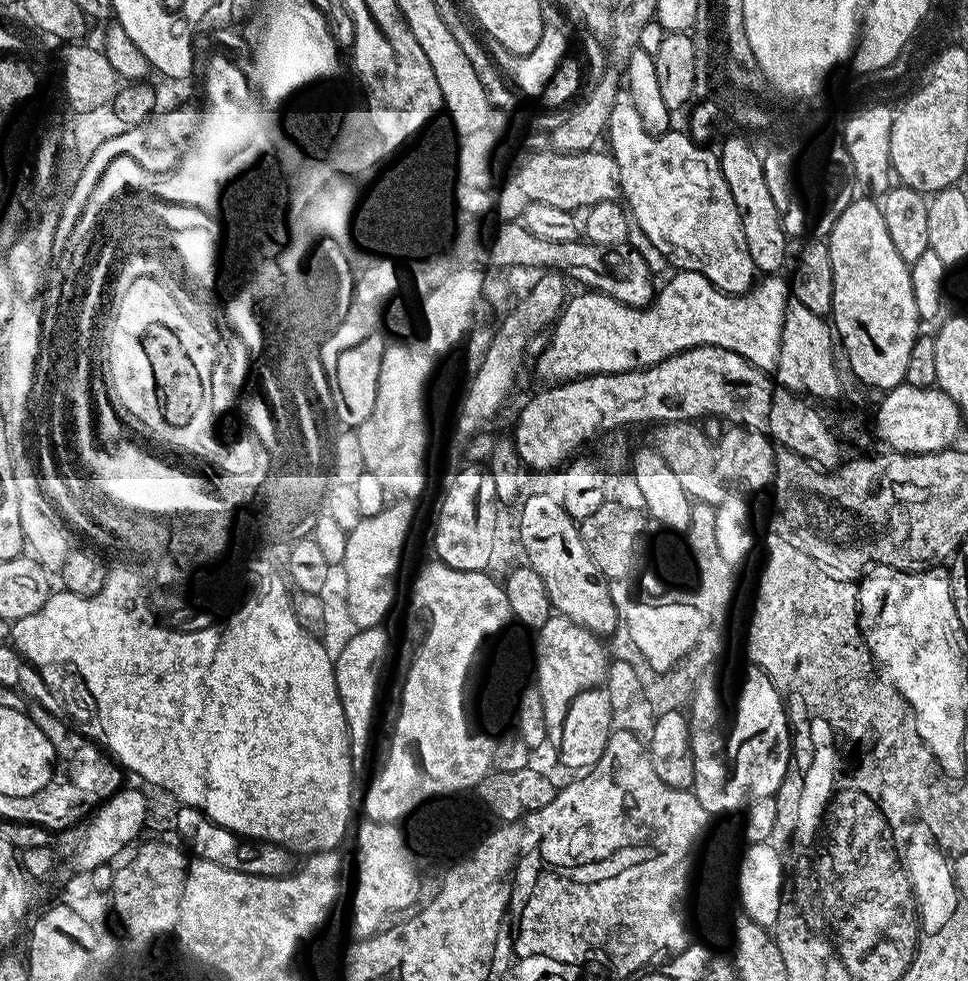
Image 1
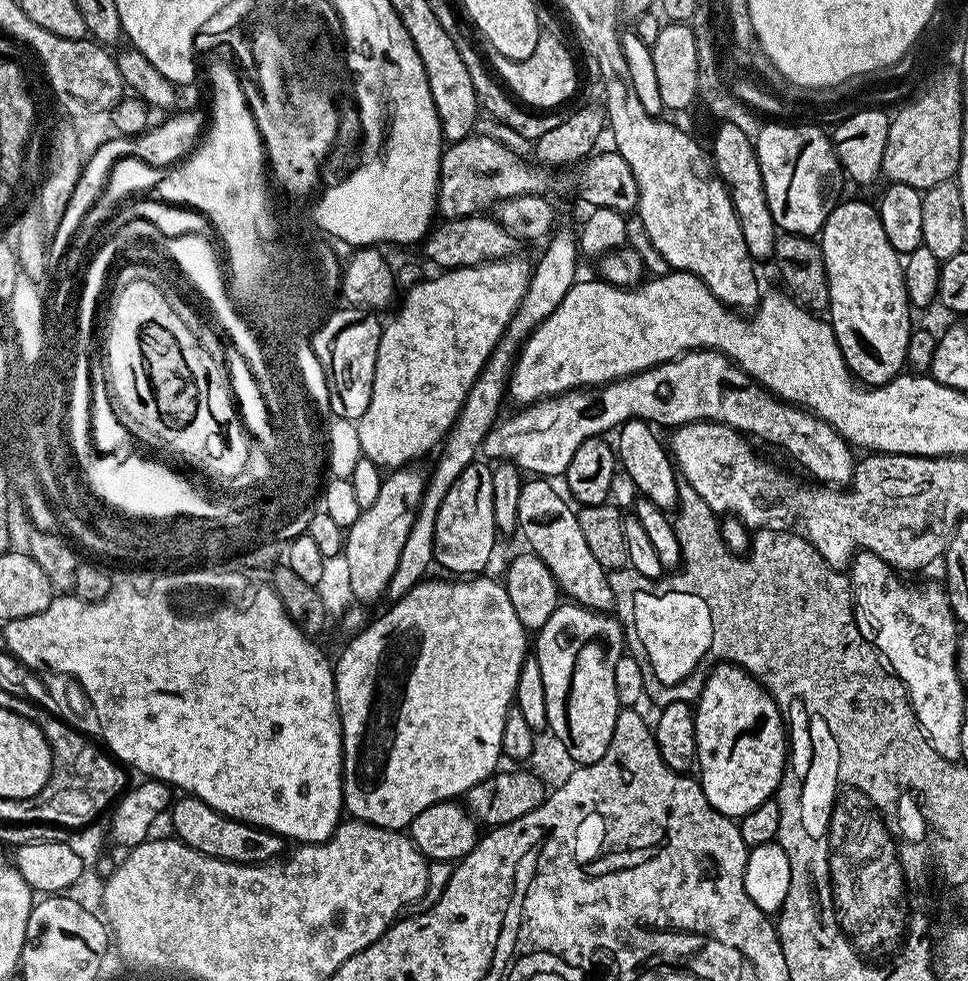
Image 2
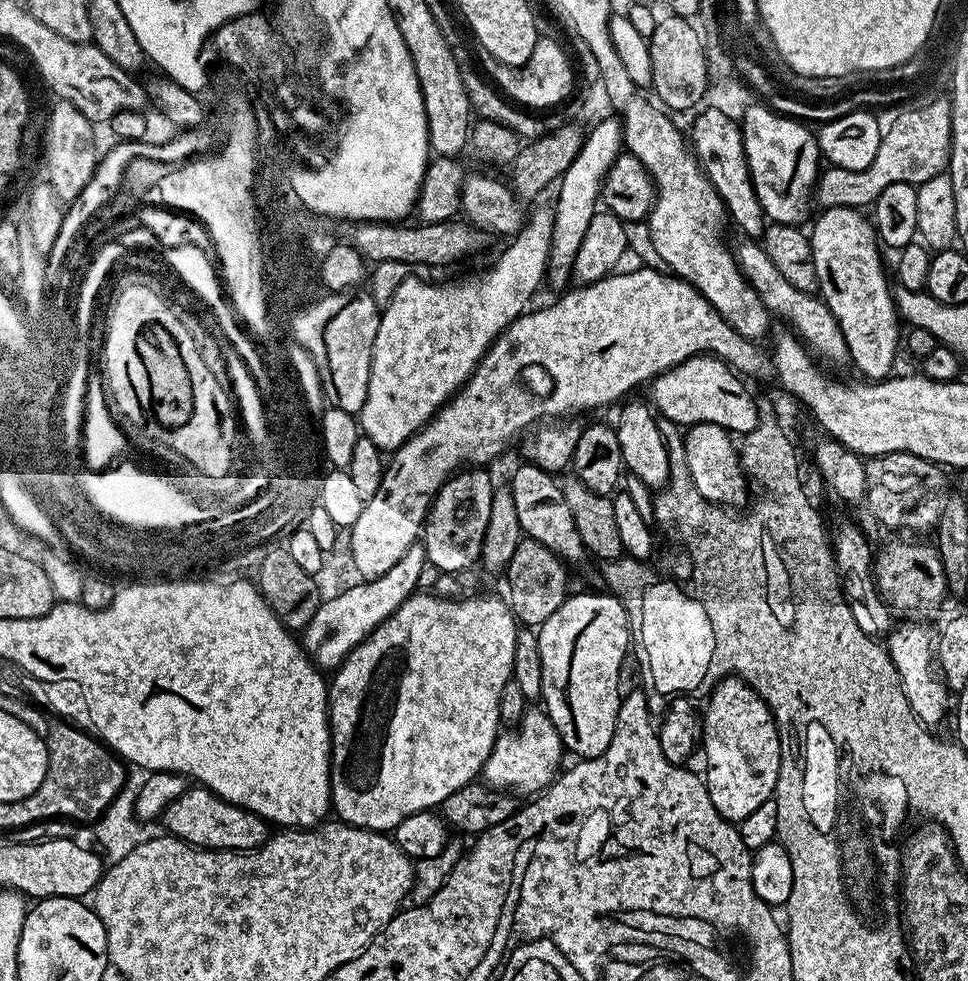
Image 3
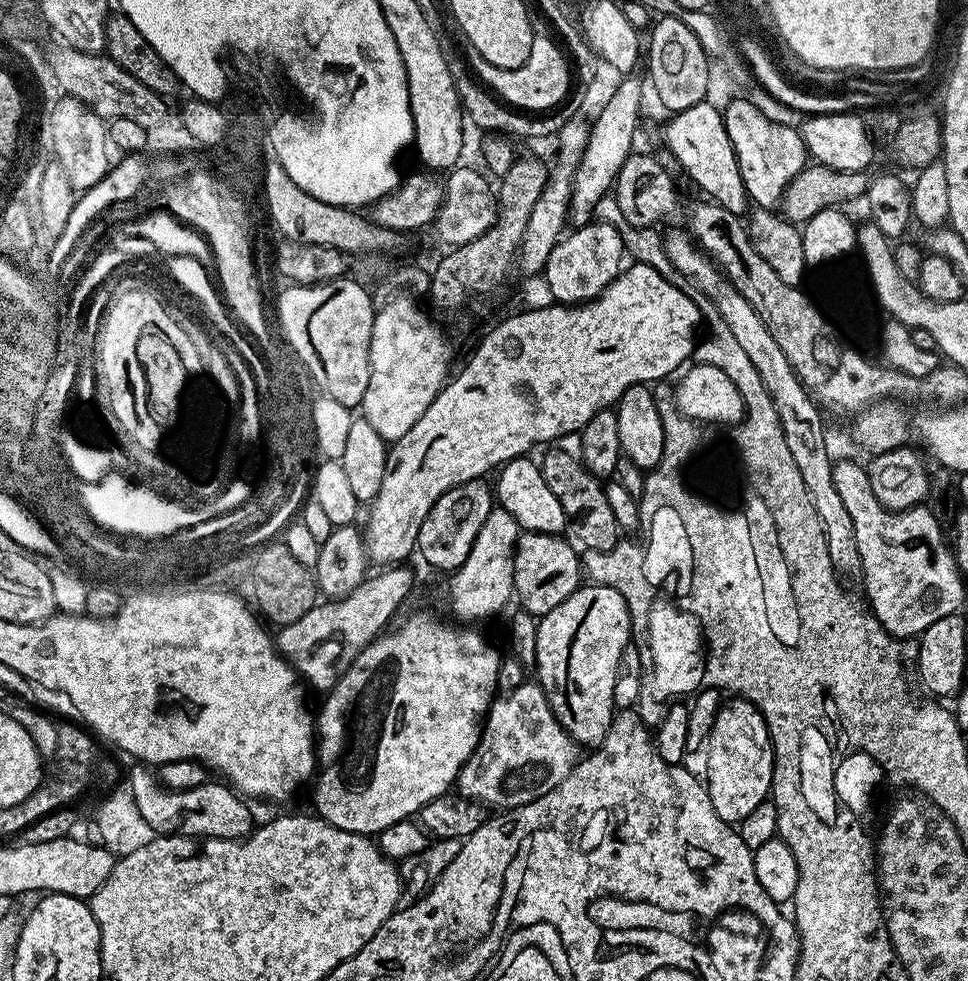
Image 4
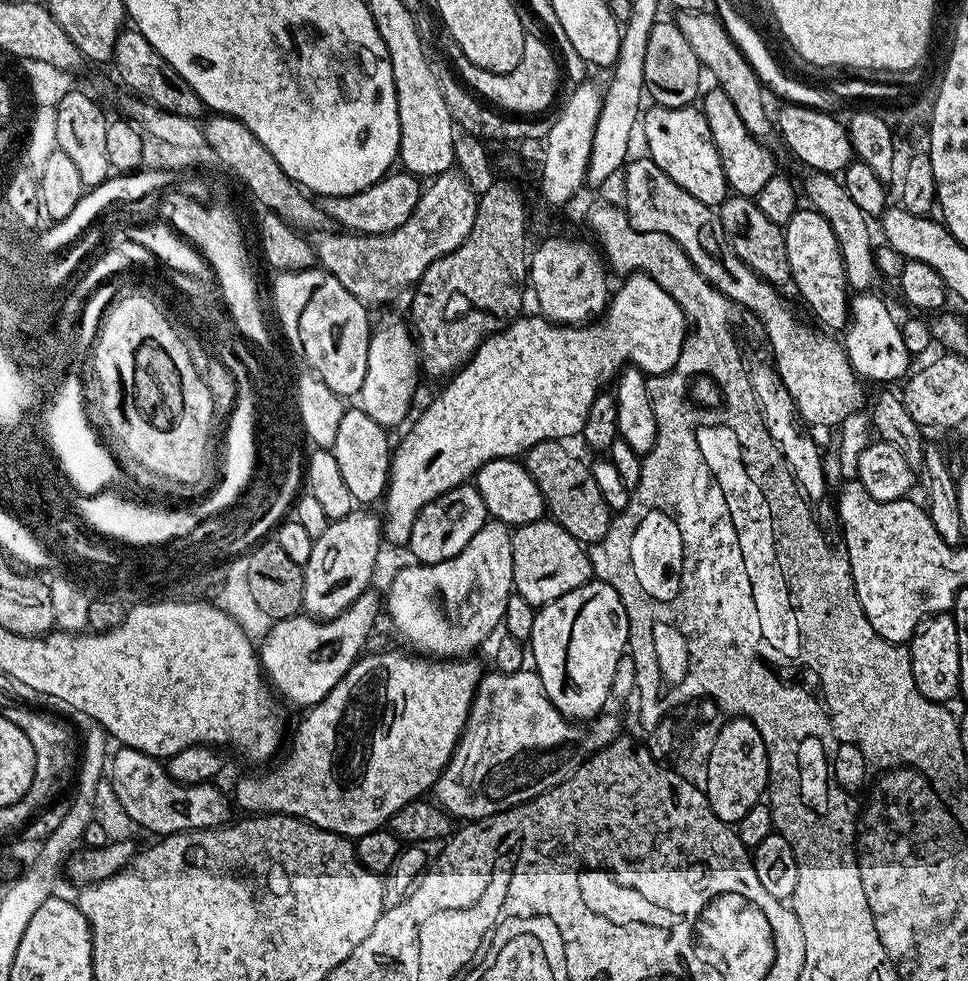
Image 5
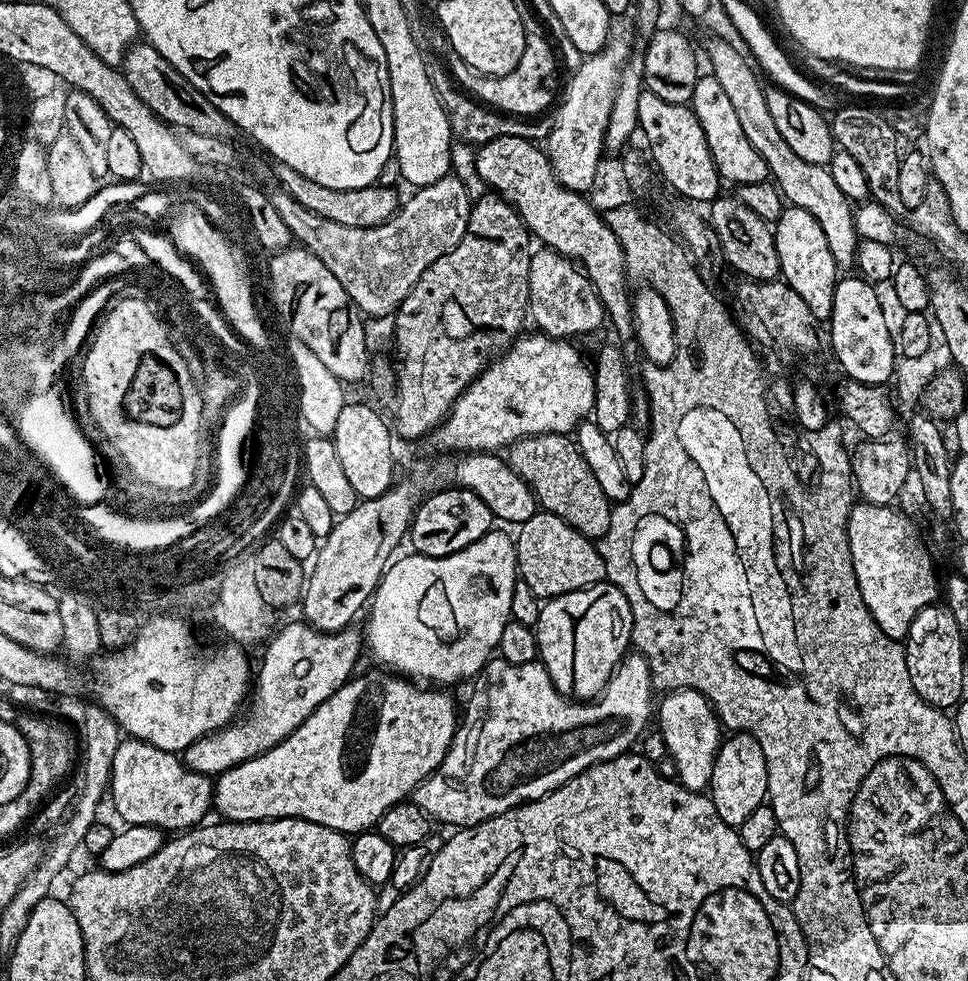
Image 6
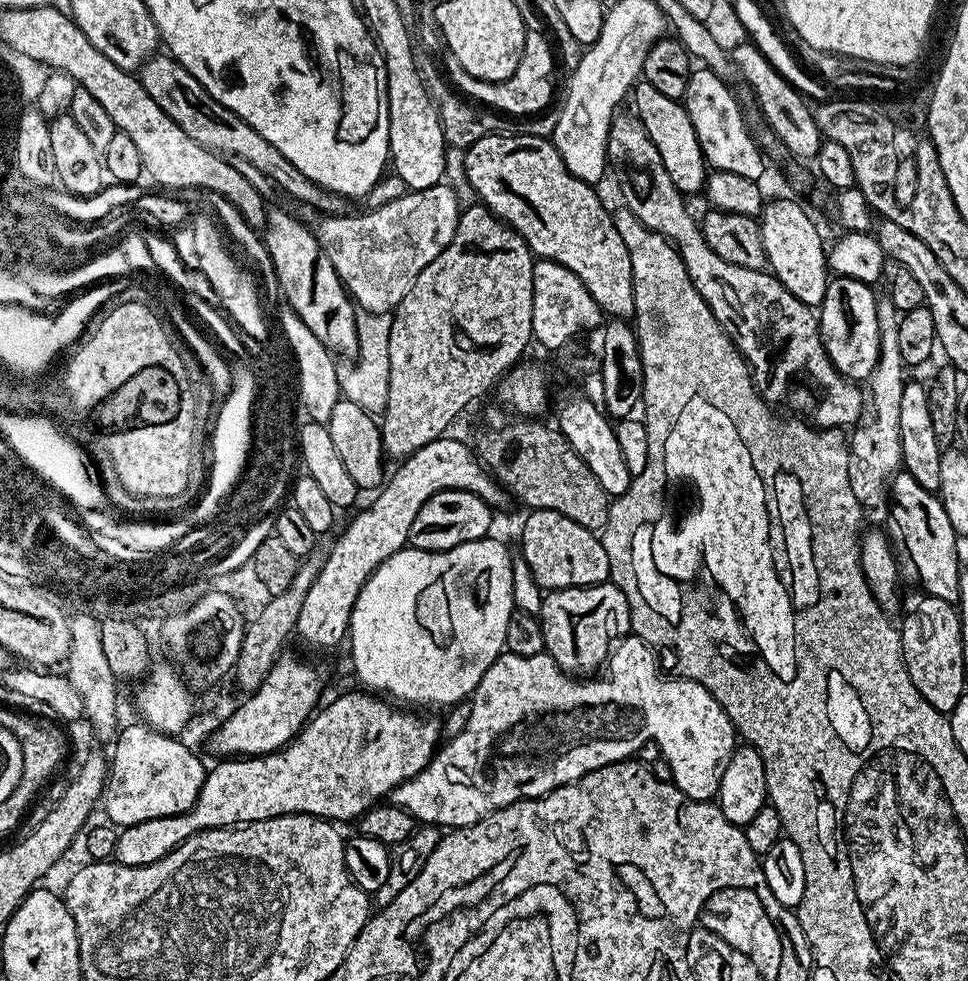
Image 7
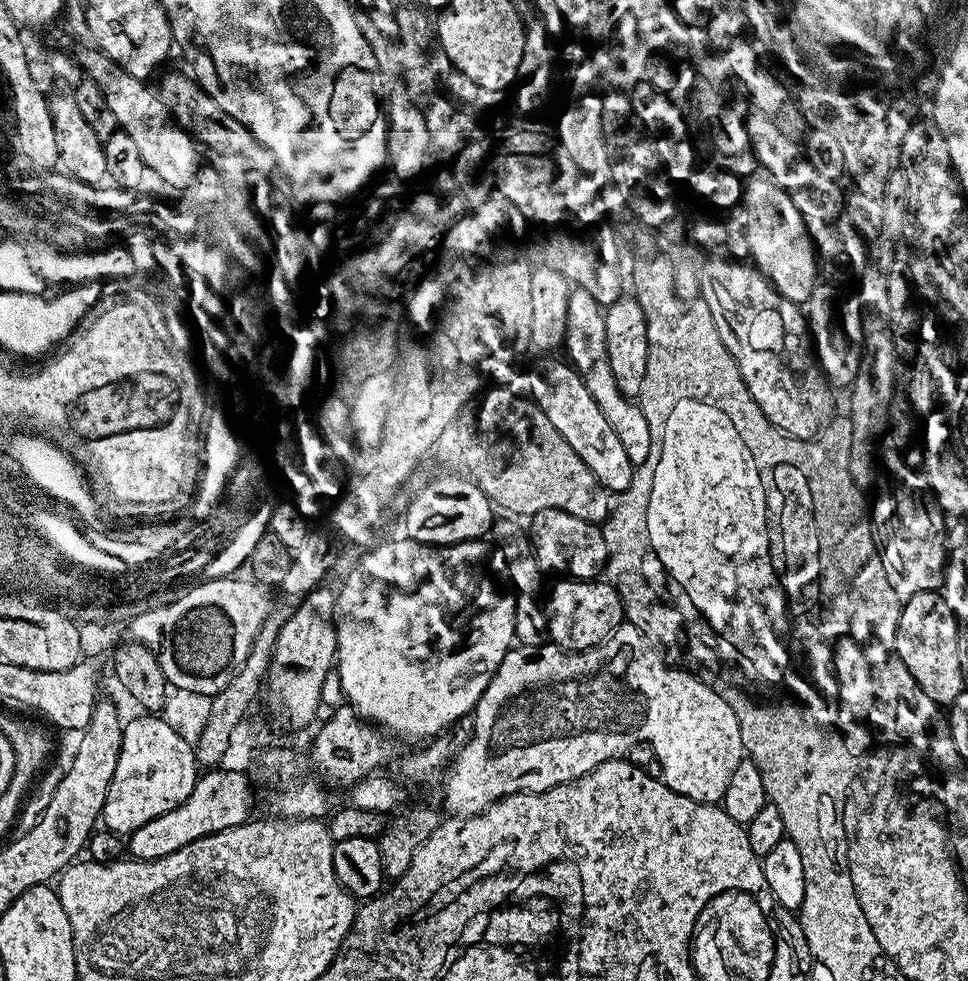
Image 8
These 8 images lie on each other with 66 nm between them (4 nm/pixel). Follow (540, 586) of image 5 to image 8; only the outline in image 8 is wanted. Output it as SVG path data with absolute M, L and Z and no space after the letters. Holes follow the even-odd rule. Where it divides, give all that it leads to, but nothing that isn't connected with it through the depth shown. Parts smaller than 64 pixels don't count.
M540 510L538 514L529 517L528 524L529 540L535 550L535 557L546 574L593 580L605 571L608 547L599 525L588 523L562 510Z

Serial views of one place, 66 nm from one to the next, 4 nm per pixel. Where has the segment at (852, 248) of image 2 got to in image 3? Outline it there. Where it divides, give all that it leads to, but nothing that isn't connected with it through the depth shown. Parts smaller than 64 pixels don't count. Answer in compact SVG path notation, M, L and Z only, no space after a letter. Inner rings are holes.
M830 207L819 214L808 232L818 294L839 322L851 365L869 381L887 379L893 371L902 330L898 328L900 317L880 258L875 225L865 213L850 207Z

